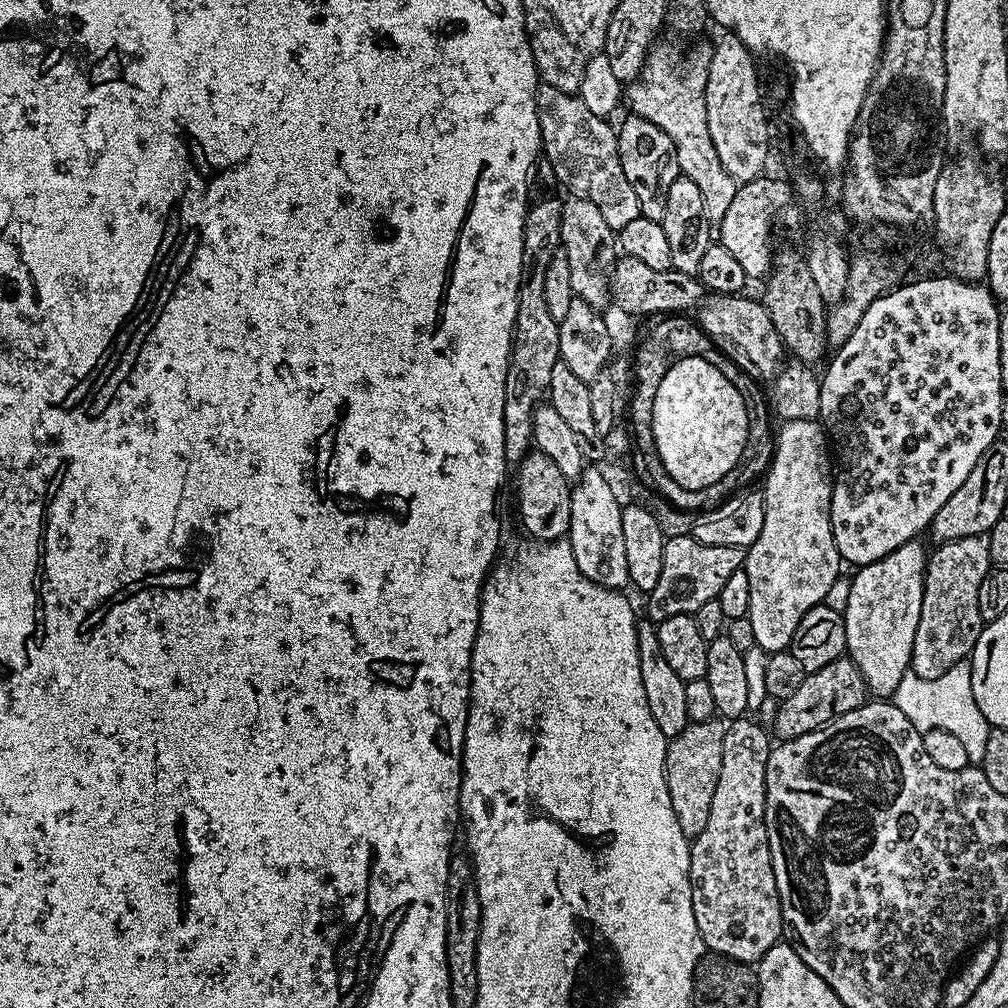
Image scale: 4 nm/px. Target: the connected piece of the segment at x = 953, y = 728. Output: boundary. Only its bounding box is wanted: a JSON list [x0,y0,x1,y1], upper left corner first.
[894,663,990,764]

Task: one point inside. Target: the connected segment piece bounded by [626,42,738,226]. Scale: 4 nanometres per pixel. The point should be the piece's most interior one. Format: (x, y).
(670, 91)

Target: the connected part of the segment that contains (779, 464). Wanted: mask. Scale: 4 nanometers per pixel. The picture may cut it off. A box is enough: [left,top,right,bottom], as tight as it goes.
[742,419,842,653]

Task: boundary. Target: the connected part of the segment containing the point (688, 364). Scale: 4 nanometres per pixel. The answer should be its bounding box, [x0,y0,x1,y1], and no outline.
[650,356,748,492]

